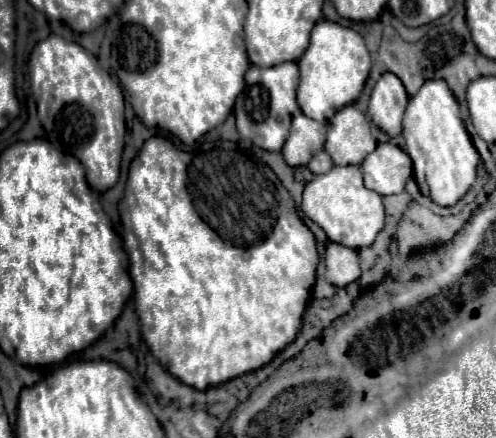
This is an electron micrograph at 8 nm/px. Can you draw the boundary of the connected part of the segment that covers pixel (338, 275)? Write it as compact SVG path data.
M335 242L327 244L325 266L327 266L325 280L333 286L339 286L339 288L355 282L361 276L357 252L353 248L343 246L343 244L335 244Z

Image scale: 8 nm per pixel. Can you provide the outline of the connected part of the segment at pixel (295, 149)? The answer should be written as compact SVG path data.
M297 112L281 154L289 166L307 166L309 160L323 150L323 142L325 126L313 118L307 118L303 112Z

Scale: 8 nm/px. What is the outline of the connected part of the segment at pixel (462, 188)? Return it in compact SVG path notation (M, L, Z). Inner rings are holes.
M427 80L421 90L409 100L409 106L405 110L403 118L403 130L413 134L421 152L425 154L427 160L427 184L429 184L429 195L431 200L439 206L453 206L459 198L465 196L465 192L471 188L477 176L477 164L479 164L479 152L471 144L471 138L463 126L463 120L459 116L459 104L445 84L445 80Z

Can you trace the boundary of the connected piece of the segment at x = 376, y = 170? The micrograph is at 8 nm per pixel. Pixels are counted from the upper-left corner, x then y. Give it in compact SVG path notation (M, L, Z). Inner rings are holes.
M385 142L377 144L375 152L361 162L361 172L369 190L389 196L403 192L405 182L413 176L413 166L411 158L401 148Z

